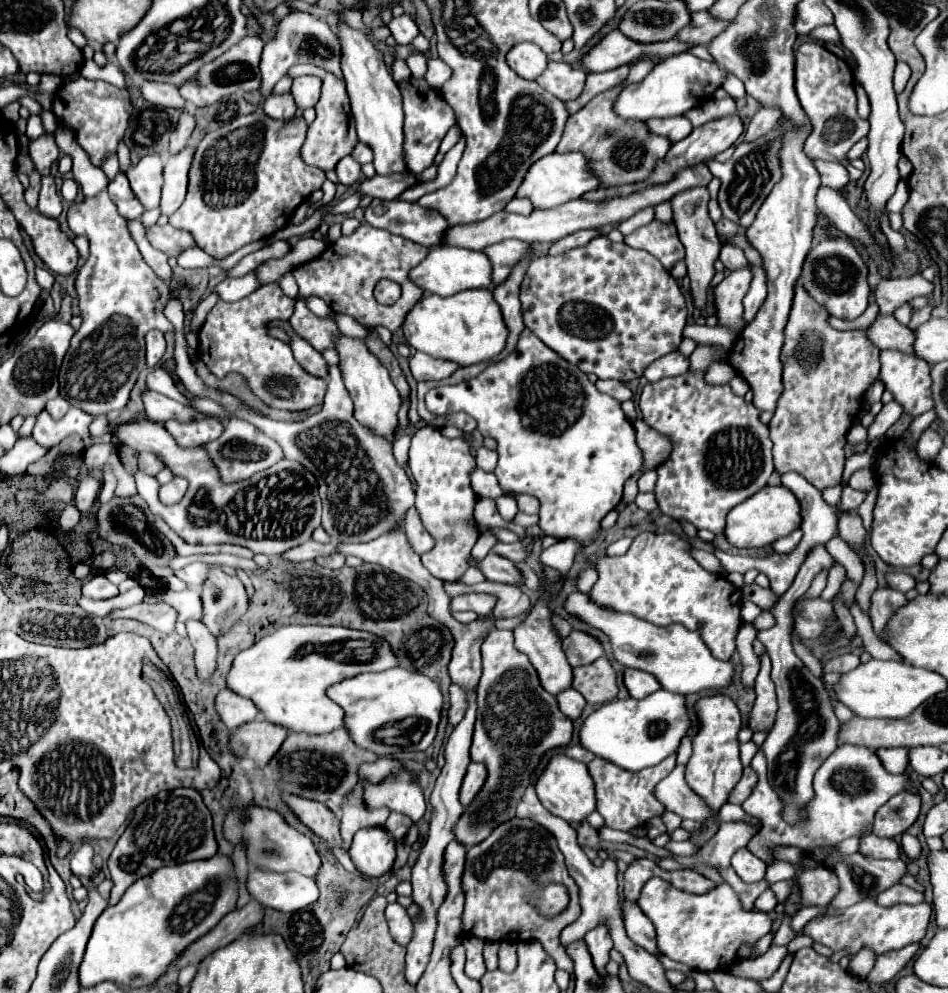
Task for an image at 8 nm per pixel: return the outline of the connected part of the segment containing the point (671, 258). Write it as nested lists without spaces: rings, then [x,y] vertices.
[[[650,222],[630,236],[624,238],[624,242],[632,248],[646,250],[652,256],[656,256],[666,270],[672,270],[672,266],[684,258],[684,246],[678,240],[678,232],[674,224],[666,222]]]

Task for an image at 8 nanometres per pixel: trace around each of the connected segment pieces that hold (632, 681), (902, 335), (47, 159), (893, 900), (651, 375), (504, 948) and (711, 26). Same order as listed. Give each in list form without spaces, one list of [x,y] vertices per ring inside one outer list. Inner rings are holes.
[[[626,668],[626,672],[624,672],[624,684],[632,698],[646,698],[652,692],[662,688],[660,682],[656,682],[656,678],[652,678],[652,674],[642,672],[642,670],[630,670],[630,668]]]
[[[876,316],[876,322],[866,330],[868,338],[880,348],[892,348],[892,350],[900,350],[904,354],[912,354],[916,356],[916,352],[912,350],[914,346],[914,330],[910,330],[908,326],[902,326],[896,322],[894,316]]]
[[[46,134],[46,136],[40,136],[36,140],[30,140],[28,142],[28,154],[30,154],[36,170],[42,176],[50,174],[52,162],[58,160],[58,146],[54,142],[54,136],[52,134]]]
[[[892,886],[890,890],[886,890],[884,894],[876,896],[876,904],[880,906],[894,906],[894,904],[920,904],[924,902],[924,894],[914,892],[908,886]]]
[[[676,350],[676,352],[666,354],[664,358],[658,358],[656,362],[652,362],[652,366],[648,366],[644,370],[644,378],[648,382],[658,382],[666,376],[680,376],[686,372],[688,372],[688,358]]]
[[[502,942],[500,944],[500,950],[498,950],[498,958],[500,958],[498,968],[502,972],[512,972],[516,968],[516,962],[518,962],[516,942]]]
[[[694,12],[692,14],[692,22],[688,26],[684,26],[684,30],[680,30],[678,36],[680,42],[692,42],[692,44],[708,44],[712,38],[716,38],[730,22],[724,20],[714,20],[710,18],[708,12]]]

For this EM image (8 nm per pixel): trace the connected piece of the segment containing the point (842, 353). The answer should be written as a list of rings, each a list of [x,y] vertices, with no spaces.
[[[796,282],[794,300],[788,324],[784,328],[784,346],[782,346],[782,384],[784,392],[780,394],[776,402],[774,416],[768,424],[770,440],[774,442],[774,468],[778,474],[786,472],[798,472],[808,482],[812,482],[818,490],[838,486],[842,480],[844,470],[844,446],[846,446],[846,434],[854,420],[858,418],[860,406],[864,406],[864,394],[870,388],[870,384],[876,380],[880,372],[880,350],[864,338],[864,330],[834,330],[828,324],[830,314],[824,312],[824,308]]]

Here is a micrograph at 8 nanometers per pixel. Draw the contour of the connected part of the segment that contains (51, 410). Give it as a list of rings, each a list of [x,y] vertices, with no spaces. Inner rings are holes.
[[[58,396],[58,398],[54,398],[52,402],[48,402],[46,412],[48,412],[54,420],[60,420],[60,418],[64,418],[64,414],[68,412],[68,408],[70,408],[70,402],[68,402],[66,398]]]

